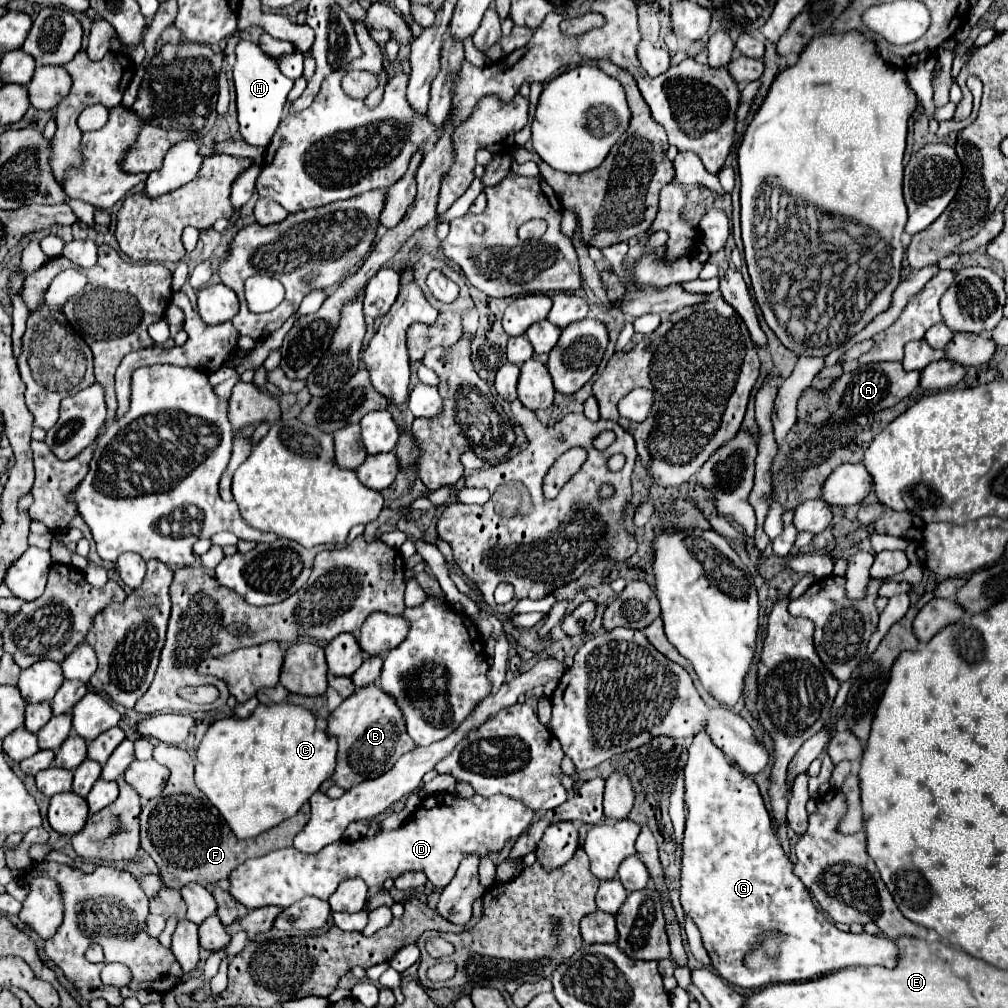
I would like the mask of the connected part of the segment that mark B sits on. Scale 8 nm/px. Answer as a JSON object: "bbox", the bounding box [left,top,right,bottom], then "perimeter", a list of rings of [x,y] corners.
{"bbox":[321,683,415,793],"perimeter":[[[377,683],[355,689],[355,693],[349,695],[329,715],[327,733],[337,739],[339,755],[335,773],[325,783],[321,783],[321,793],[327,793],[327,789],[333,787],[333,783],[343,789],[351,789],[353,785],[359,785],[365,779],[375,779],[389,771],[403,753],[415,749],[415,743],[407,735],[405,719],[399,707],[387,693],[381,691]]]}

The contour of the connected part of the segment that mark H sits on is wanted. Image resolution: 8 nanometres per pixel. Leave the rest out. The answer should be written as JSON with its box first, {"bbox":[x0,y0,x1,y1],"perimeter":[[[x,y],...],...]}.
{"bbox":[233,39,293,147],"perimeter":[[[247,39],[237,43],[235,57],[237,61],[233,65],[233,81],[237,89],[239,131],[247,143],[257,145],[257,147],[267,147],[271,143],[273,133],[279,127],[281,113],[287,103],[287,93],[293,89],[293,79],[285,77],[279,71],[277,63],[271,57],[263,55],[263,51]]]}

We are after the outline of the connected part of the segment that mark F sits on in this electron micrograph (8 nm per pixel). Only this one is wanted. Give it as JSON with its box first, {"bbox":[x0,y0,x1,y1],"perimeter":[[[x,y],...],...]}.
{"bbox":[141,743,309,889],"perimeter":[[[157,743],[153,749],[153,759],[169,767],[171,777],[163,793],[151,799],[141,809],[141,847],[153,857],[169,887],[181,889],[187,883],[209,885],[227,879],[229,873],[243,861],[251,857],[263,857],[275,849],[291,847],[293,837],[309,821],[309,803],[305,803],[305,807],[301,807],[301,811],[293,819],[287,819],[285,823],[265,831],[263,835],[239,841],[229,825],[217,817],[219,811],[197,789],[193,781],[193,759],[185,749]]]}

